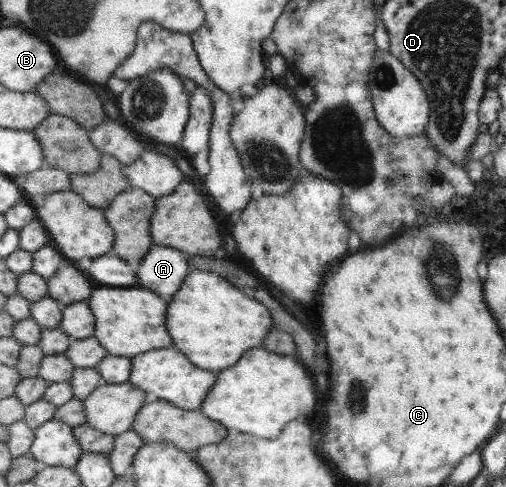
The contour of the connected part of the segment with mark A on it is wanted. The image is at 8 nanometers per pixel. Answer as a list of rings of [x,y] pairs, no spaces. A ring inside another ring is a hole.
[[[153,244],[135,271],[138,279],[136,287],[151,291],[168,303],[173,299],[173,295],[177,295],[177,291],[181,289],[181,282],[185,279],[188,271],[187,256],[182,251]]]

